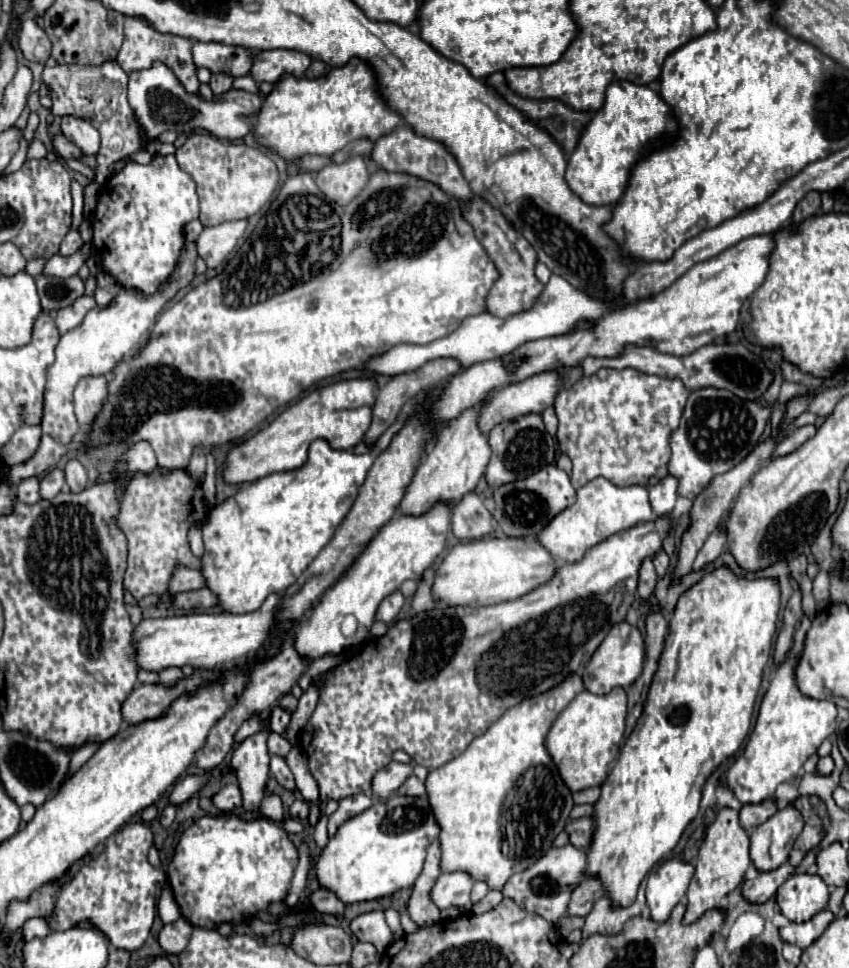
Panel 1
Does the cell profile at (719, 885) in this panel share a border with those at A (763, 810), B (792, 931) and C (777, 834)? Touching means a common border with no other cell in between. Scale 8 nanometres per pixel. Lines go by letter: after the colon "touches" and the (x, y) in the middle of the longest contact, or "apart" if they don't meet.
A: touches (741, 824)
B: apart
C: touches (748, 846)

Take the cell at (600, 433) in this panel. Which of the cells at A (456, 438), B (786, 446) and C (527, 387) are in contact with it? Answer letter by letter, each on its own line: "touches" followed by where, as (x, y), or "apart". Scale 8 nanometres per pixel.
A: apart
B: apart
C: touches (556, 396)

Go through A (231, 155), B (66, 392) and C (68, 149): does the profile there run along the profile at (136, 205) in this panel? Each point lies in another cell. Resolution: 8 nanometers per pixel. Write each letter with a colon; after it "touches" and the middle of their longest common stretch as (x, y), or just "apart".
A: touches (193, 182)
B: touches (162, 284)
C: apart

